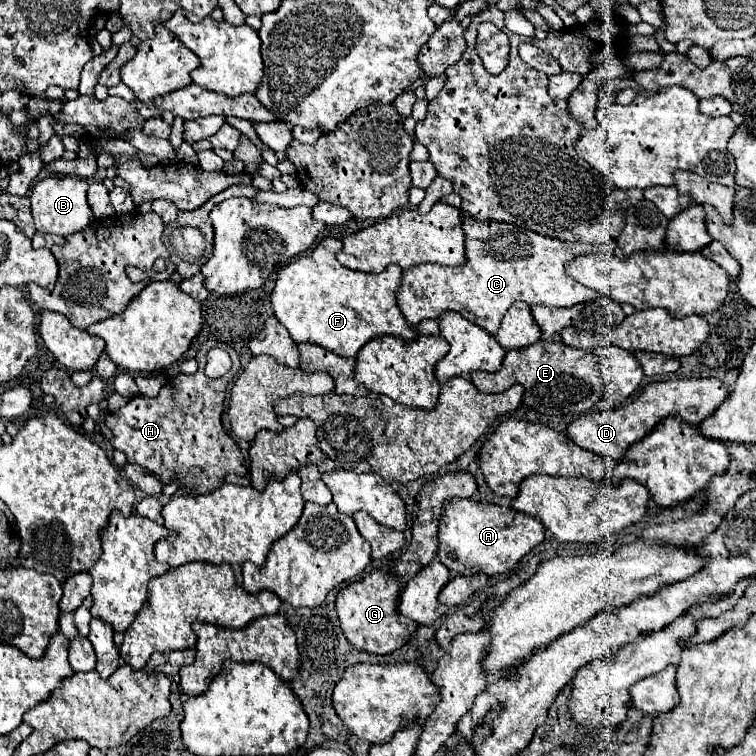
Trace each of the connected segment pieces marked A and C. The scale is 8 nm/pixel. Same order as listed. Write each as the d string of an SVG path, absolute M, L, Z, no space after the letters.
M448 499L442 507L442 515L440 515L440 525L438 525L438 559L450 569L452 575L474 575L474 573L486 573L486 575L502 575L502 573L508 573L526 553L530 553L536 545L540 545L544 541L544 525L540 519L532 517L532 515L526 515L526 513L520 513L520 511L514 511L512 507L502 507L502 505L494 505L494 503L480 503L476 499Z
M464 215L462 227L466 233L466 265L451 267L424 263L404 271L402 285L398 289L398 303L412 327L416 327L422 319L440 319L442 313L456 311L486 329L490 335L496 335L504 313L516 301L524 301L528 305L572 307L576 303L602 297L598 291L592 291L568 277L564 265L580 253L614 255L616 241L604 245L570 243L508 223L476 221L468 215Z

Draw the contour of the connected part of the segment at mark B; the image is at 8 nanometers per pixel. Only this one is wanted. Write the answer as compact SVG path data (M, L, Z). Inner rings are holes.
M48 175L42 181L38 181L30 195L36 229L42 233L54 233L62 237L86 229L94 219L86 199L86 191L88 191L88 181L76 175Z

